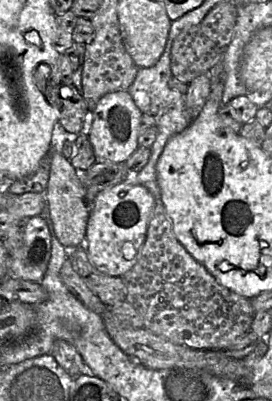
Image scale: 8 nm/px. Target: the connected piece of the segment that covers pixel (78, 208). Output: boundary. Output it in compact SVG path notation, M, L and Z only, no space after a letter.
M53 153L49 171L49 181L45 191L45 202L59 242L66 249L80 247L86 236L89 218L86 190L76 177L75 168L61 153Z

